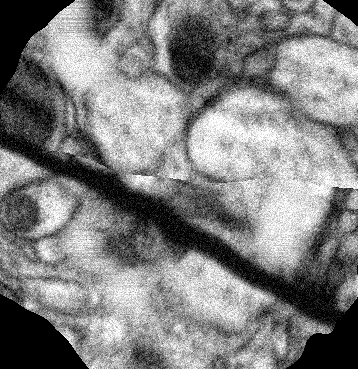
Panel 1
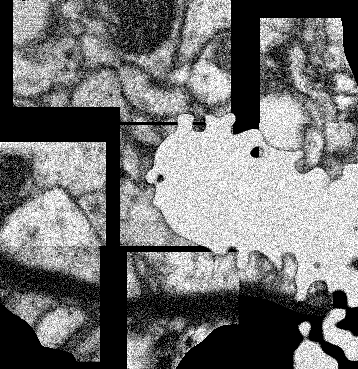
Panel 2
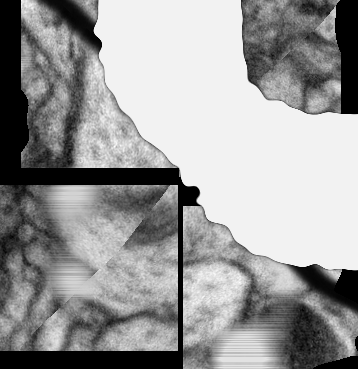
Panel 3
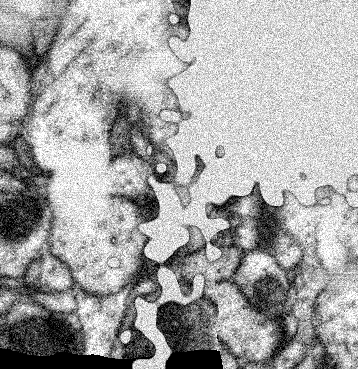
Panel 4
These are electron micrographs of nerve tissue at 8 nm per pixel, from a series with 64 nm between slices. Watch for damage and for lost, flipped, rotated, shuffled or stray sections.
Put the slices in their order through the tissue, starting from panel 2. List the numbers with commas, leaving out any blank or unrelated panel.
2, 3, 1, 4

